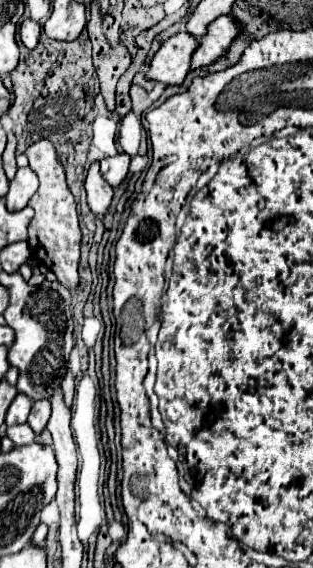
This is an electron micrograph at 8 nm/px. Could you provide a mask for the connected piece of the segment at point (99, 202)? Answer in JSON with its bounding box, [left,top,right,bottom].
[85,163,113,219]

